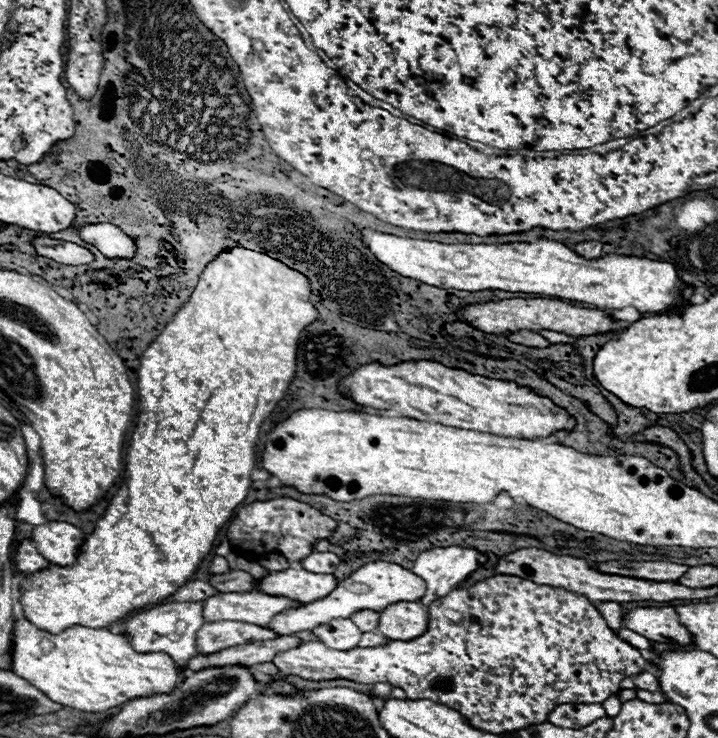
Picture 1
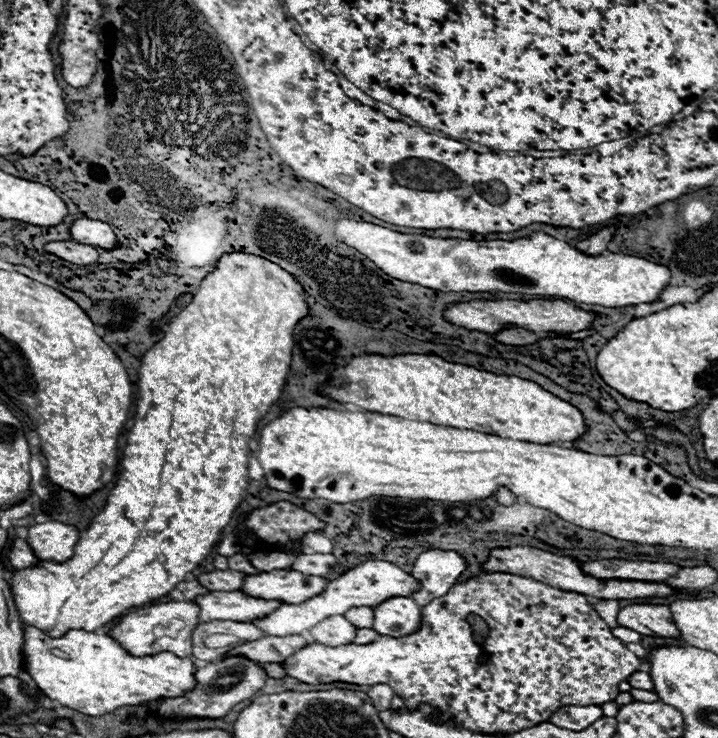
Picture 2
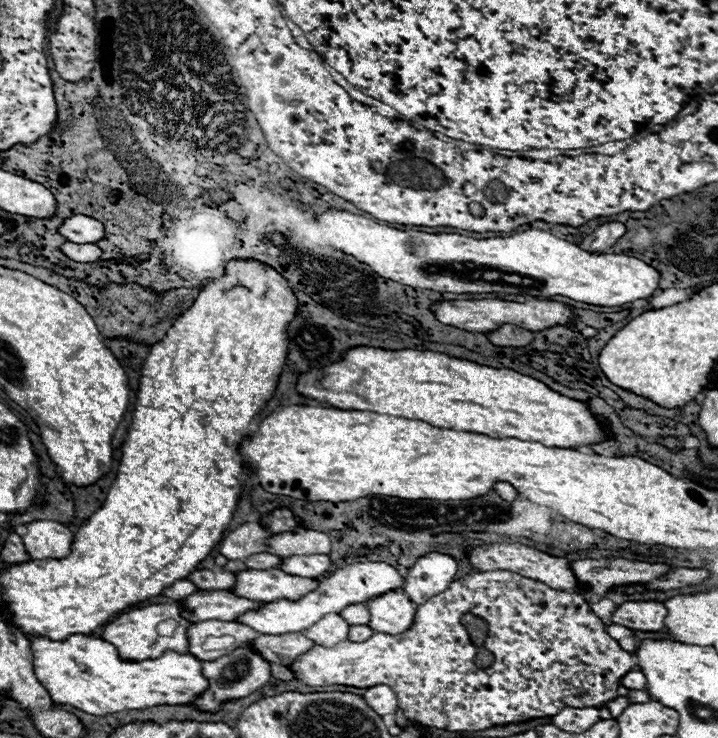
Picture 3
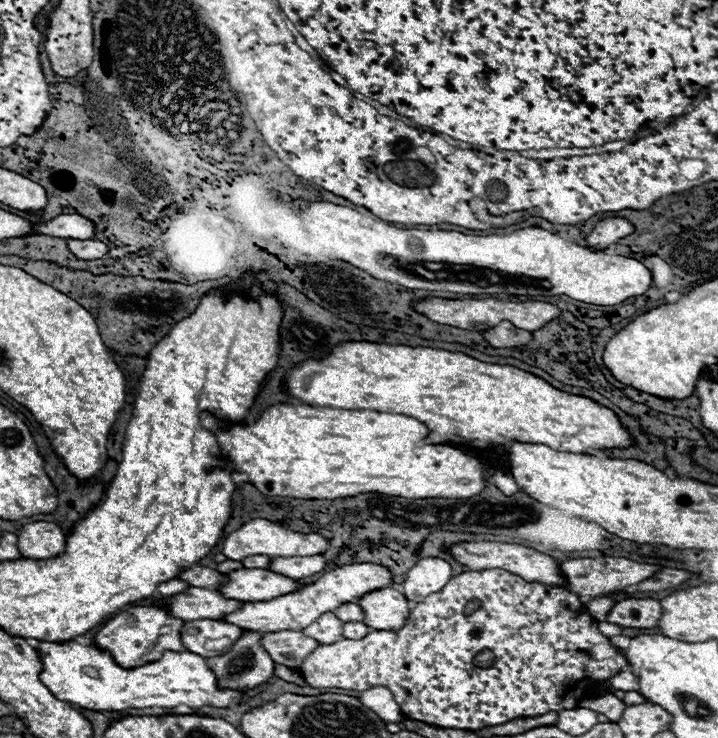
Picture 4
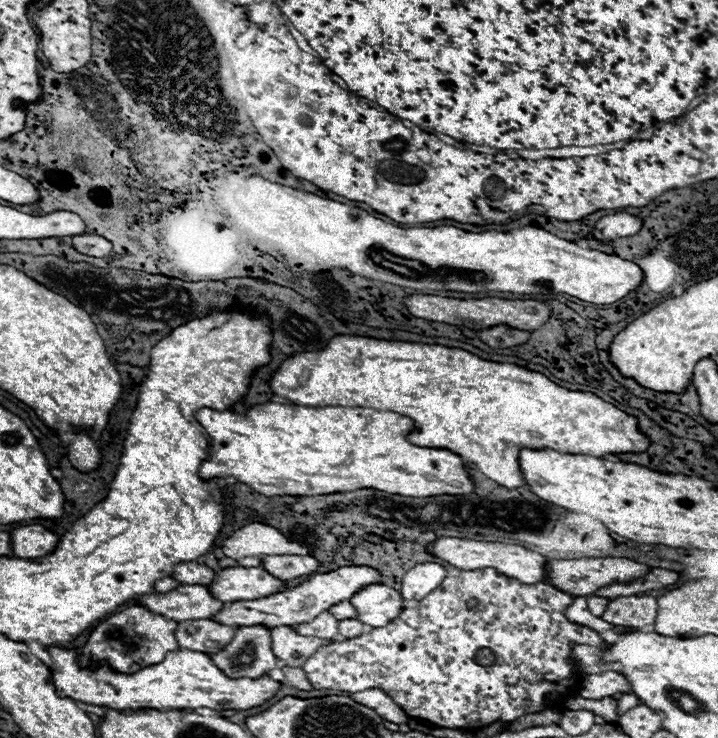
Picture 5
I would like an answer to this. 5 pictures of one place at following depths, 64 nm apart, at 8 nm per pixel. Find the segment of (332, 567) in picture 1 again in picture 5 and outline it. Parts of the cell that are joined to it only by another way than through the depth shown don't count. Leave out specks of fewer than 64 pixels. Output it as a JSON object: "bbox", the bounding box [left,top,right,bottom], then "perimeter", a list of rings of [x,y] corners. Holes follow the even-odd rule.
{"bbox":[260,554,318,580],"perimeter":[[[274,554],[264,556],[260,564],[268,574],[278,580],[292,580],[304,574],[312,574],[318,568],[318,560],[312,556],[296,556],[296,554]]]}

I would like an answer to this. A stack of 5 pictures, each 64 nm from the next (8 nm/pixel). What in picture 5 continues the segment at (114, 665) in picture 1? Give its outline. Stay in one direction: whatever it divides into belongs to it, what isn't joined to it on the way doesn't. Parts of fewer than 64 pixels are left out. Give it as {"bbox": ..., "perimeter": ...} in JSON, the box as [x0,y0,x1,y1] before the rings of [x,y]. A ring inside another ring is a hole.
{"bbox":[48,646,280,710],"perimeter":[[[56,646],[48,648],[52,656],[52,680],[60,694],[70,696],[76,702],[96,704],[96,706],[112,706],[114,710],[128,708],[212,708],[212,710],[250,710],[266,700],[274,698],[280,690],[280,682],[270,676],[262,678],[228,678],[220,668],[216,668],[208,654],[192,652],[192,650],[176,650],[168,652],[164,662],[156,666],[148,666],[136,674],[116,674],[106,664],[98,670],[82,670],[78,668],[78,652],[76,650],[60,650]]]}

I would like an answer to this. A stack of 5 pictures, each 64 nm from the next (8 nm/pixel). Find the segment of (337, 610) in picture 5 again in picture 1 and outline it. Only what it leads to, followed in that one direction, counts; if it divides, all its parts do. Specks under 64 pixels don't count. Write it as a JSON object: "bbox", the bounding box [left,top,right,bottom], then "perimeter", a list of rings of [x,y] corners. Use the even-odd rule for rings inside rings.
{"bbox":[350,610,378,632],"perimeter":[[[360,610],[360,612],[354,612],[352,618],[350,618],[362,632],[370,632],[370,630],[376,630],[378,626],[378,614],[376,612],[370,612],[370,610]]]}

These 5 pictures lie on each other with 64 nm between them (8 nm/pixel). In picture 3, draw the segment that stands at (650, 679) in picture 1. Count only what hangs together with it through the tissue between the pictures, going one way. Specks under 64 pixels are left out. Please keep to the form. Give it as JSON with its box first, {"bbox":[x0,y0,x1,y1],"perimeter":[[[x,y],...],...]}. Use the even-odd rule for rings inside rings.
{"bbox":[620,672,646,690],"perimeter":[[[628,672],[624,674],[624,678],[620,678],[620,686],[626,686],[630,690],[644,690],[646,678],[642,672]]]}

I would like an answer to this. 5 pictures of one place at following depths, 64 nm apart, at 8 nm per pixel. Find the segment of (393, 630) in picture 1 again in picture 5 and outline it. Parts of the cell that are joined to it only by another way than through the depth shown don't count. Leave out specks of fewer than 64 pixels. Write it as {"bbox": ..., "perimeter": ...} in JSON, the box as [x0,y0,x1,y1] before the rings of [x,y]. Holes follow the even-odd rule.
{"bbox":[350,584,404,626],"perimeter":[[[368,584],[358,590],[350,604],[356,608],[358,620],[366,626],[384,626],[404,610],[400,592],[386,584]]]}

